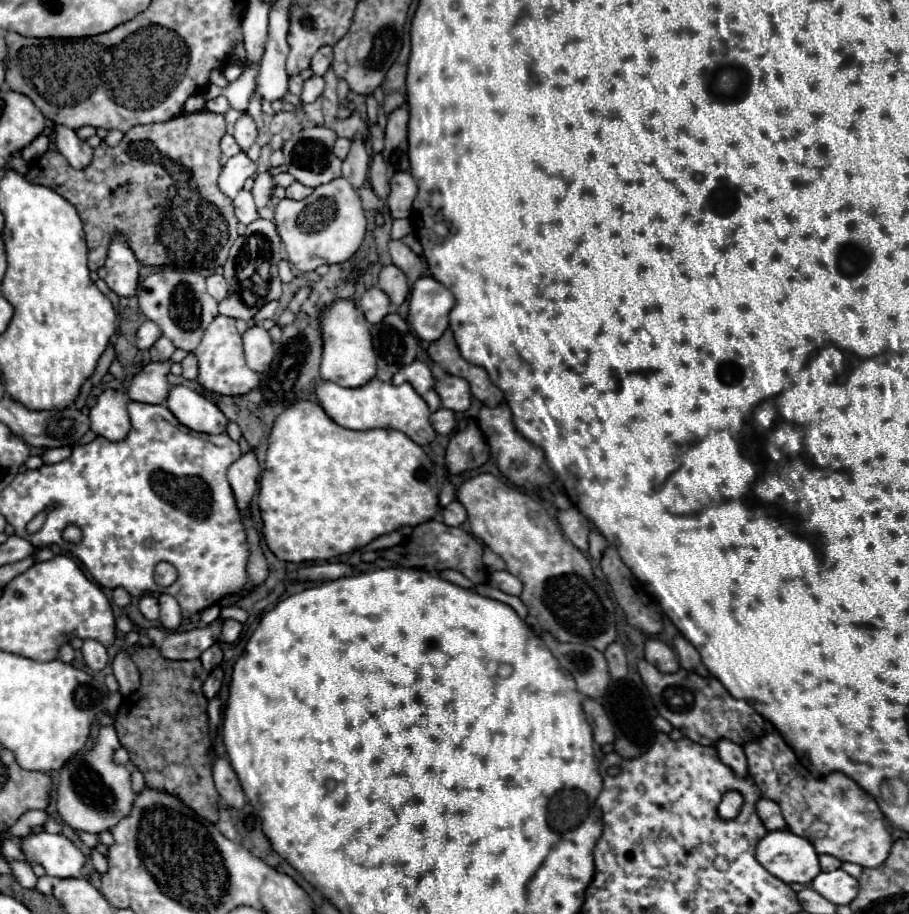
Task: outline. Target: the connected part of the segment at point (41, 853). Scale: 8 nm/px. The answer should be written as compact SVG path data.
M40 832L22 838L22 850L32 860L44 866L48 876L78 878L86 864L86 856L62 834Z

